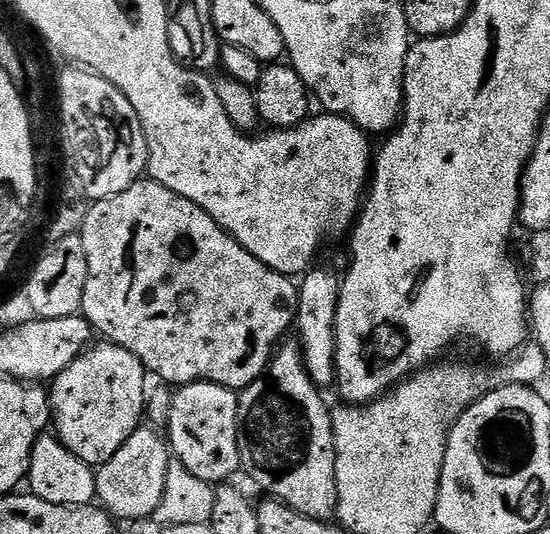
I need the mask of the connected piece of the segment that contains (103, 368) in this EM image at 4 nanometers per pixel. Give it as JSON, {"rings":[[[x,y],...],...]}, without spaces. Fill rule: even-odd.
{"rings":[[[108,340],[100,344],[79,355],[62,374],[52,379],[49,390],[55,436],[79,460],[94,468],[119,452],[122,444],[142,425],[147,410],[144,364],[127,348]]]}

